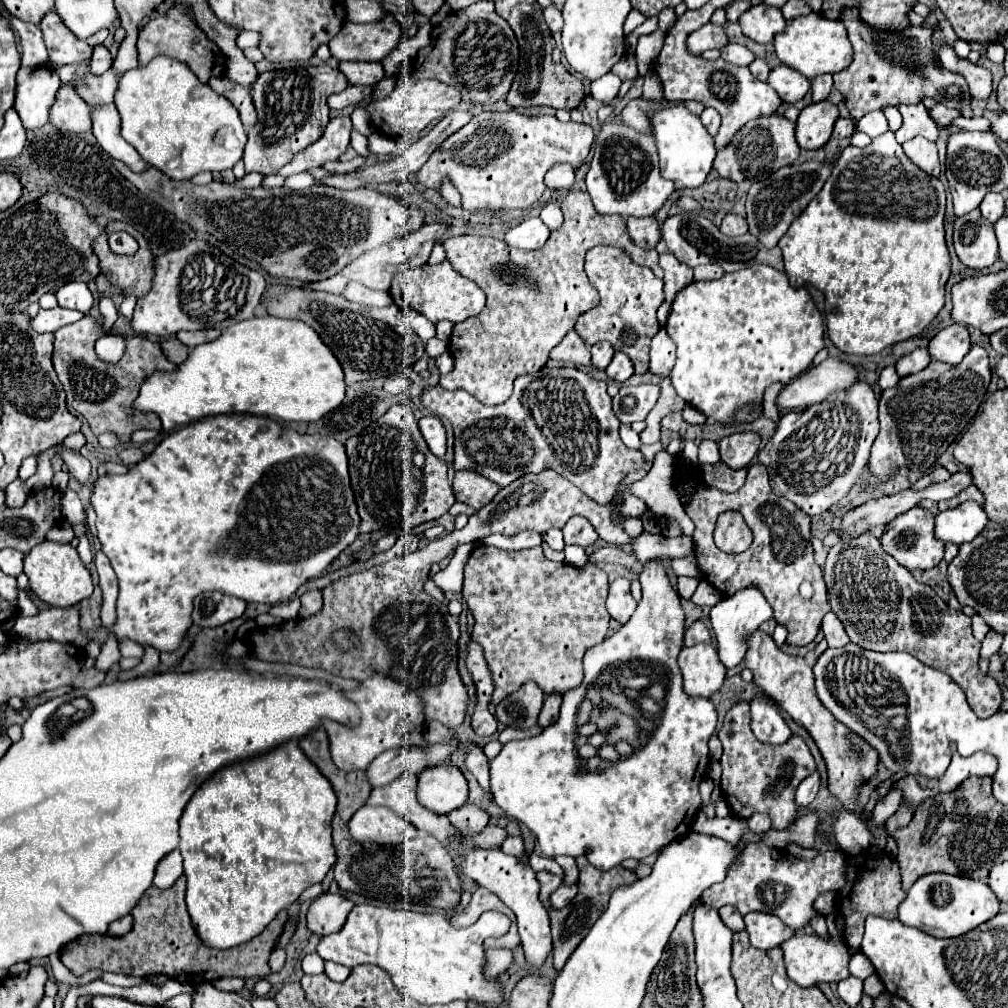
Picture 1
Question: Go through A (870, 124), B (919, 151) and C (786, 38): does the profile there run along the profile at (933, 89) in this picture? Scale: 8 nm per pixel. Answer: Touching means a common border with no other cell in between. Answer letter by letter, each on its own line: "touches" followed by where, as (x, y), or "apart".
A: touches (869, 112)
B: apart
C: touches (851, 47)

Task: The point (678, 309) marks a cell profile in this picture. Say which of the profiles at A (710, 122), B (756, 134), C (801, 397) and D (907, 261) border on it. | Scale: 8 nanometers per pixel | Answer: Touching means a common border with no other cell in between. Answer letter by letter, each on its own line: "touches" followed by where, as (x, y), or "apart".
A: apart
B: apart
C: touches (798, 375)
D: touches (790, 283)

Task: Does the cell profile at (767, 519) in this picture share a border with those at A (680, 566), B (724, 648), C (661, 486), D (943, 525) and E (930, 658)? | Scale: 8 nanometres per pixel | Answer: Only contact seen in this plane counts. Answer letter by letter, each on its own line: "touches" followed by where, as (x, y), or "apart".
A: touches (698, 566)
B: touches (760, 592)
C: touches (690, 520)
D: apart
E: touches (826, 589)

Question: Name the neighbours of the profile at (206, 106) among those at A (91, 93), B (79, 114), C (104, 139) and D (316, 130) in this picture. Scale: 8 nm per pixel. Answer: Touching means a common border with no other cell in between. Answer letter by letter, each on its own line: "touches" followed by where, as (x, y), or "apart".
A: touches (115, 90)
B: apart
C: touches (126, 140)
D: touches (245, 144)

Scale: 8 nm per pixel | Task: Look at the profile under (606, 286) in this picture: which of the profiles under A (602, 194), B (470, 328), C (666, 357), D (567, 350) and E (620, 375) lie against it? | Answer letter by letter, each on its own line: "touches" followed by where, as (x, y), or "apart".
A: apart
B: touches (594, 287)
C: touches (649, 349)
D: touches (581, 337)
E: touches (629, 357)

